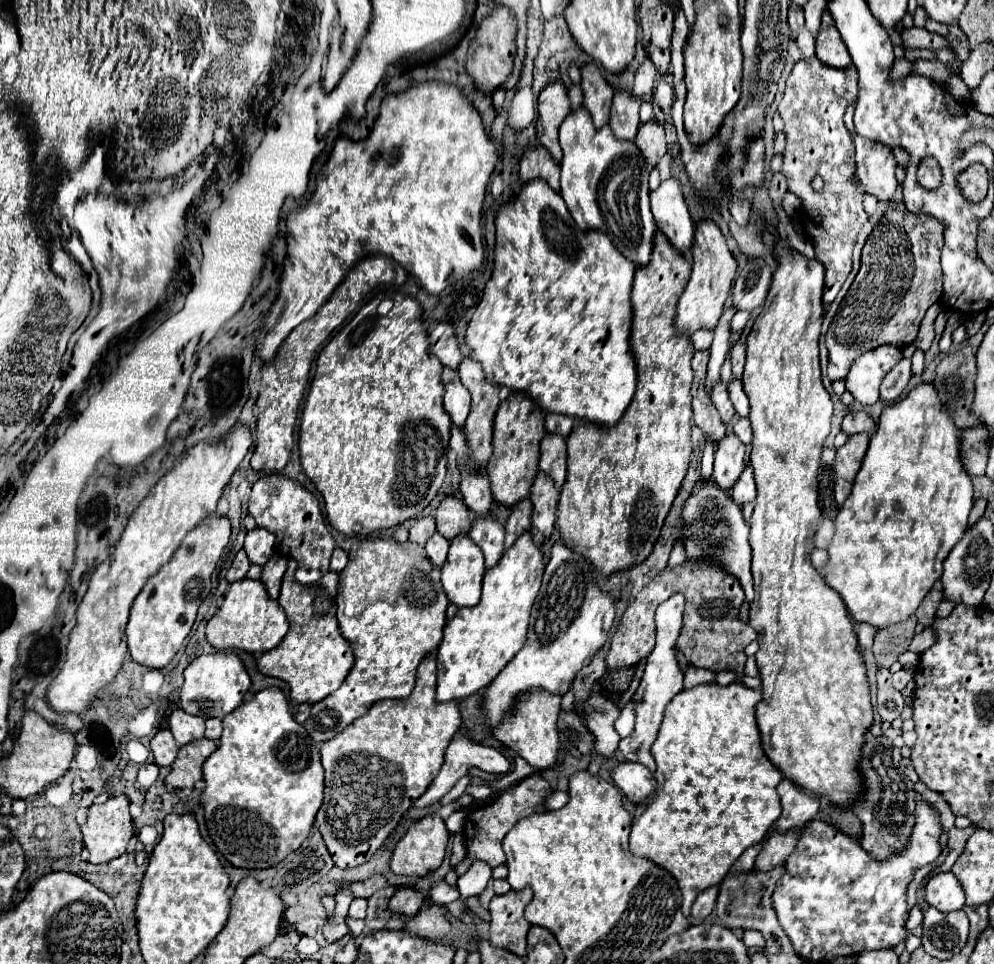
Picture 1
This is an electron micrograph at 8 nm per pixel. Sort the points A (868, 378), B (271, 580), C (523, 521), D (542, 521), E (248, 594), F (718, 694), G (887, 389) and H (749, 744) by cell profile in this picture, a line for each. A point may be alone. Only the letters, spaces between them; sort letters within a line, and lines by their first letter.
A
B
C
D
E
F H
G

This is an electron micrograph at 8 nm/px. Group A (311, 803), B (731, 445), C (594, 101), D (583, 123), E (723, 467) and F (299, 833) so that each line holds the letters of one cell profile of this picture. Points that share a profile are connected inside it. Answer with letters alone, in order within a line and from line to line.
A F
B E
C
D

